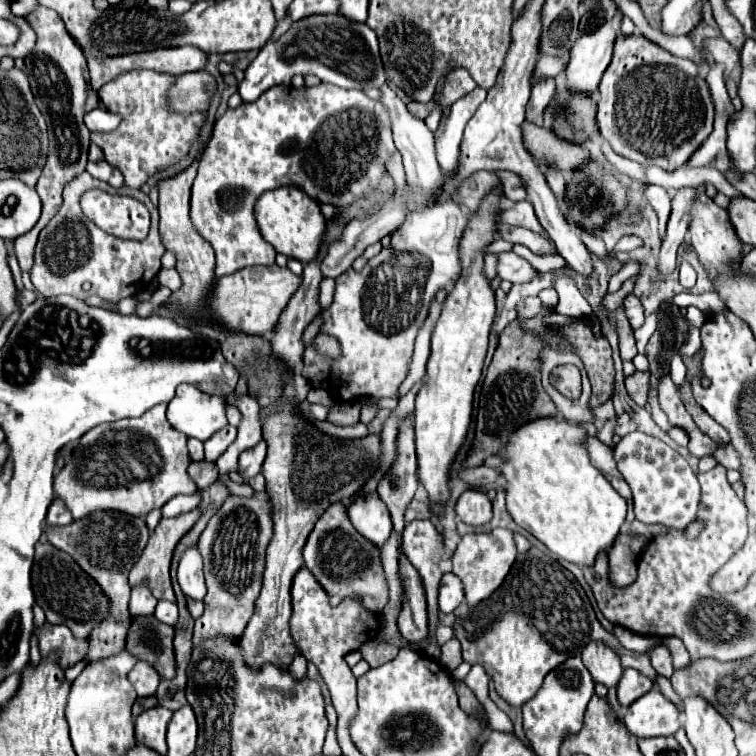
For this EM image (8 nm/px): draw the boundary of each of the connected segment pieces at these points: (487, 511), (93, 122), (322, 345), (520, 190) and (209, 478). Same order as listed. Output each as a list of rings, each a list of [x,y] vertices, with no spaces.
[[[467,489],[457,499],[455,513],[463,523],[467,523],[471,527],[481,527],[493,517],[489,497],[485,493],[481,493],[481,491],[475,491],[475,489]]]
[[[93,109],[87,113],[87,117],[83,117],[83,121],[89,131],[113,131],[121,119],[113,113],[107,113],[107,109]]]
[[[319,333],[313,339],[315,349],[319,349],[319,353],[327,353],[327,357],[339,357],[339,343],[335,341],[335,337],[327,337],[323,333]]]
[[[497,171],[499,179],[501,179],[501,187],[505,191],[505,197],[511,201],[525,201],[527,199],[527,191],[523,185],[523,179],[517,173],[511,171]]]
[[[205,459],[193,461],[189,465],[189,475],[197,483],[199,489],[207,489],[211,483],[217,481],[217,467],[215,467],[215,463],[209,463]]]

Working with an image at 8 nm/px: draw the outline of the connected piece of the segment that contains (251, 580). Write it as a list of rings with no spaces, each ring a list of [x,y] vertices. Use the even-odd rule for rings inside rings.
[[[265,491],[255,493],[251,499],[231,495],[211,517],[197,543],[197,549],[203,557],[207,595],[203,601],[205,613],[195,621],[195,645],[201,645],[205,637],[213,637],[217,633],[231,635],[233,639],[243,635],[243,629],[253,615],[253,603],[261,591],[265,549],[271,541],[271,535],[271,503]]]

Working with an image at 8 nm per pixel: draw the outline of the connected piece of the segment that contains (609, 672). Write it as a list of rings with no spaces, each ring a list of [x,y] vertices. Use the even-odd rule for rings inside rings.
[[[591,641],[591,645],[585,645],[581,659],[583,665],[589,669],[593,681],[603,683],[607,687],[615,687],[619,683],[623,673],[619,657],[613,649],[609,649],[601,641]]]

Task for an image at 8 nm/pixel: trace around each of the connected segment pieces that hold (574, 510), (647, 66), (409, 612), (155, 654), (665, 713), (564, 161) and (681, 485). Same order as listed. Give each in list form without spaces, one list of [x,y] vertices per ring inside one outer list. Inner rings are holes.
[[[545,417],[539,421],[527,421],[527,425],[515,429],[515,433],[507,437],[507,445],[497,453],[497,457],[503,459],[497,471],[505,479],[503,487],[507,495],[507,511],[513,521],[537,537],[557,557],[567,559],[579,567],[593,565],[599,551],[609,551],[627,513],[627,501],[591,465],[583,445],[585,437],[587,431],[581,425],[569,423],[561,417]]]
[[[641,35],[617,37],[613,61],[603,73],[599,85],[599,113],[597,113],[601,135],[611,143],[615,153],[645,165],[657,165],[665,171],[673,171],[677,167],[683,167],[693,155],[693,151],[697,151],[701,143],[709,137],[709,133],[713,131],[713,117],[715,107],[711,101],[709,87],[693,61],[675,57]]]
[[[399,547],[399,573],[403,581],[403,607],[397,619],[399,633],[411,641],[423,641],[427,637],[427,603],[425,589],[417,569],[407,561],[403,549]]]
[[[153,615],[131,617],[127,631],[127,651],[139,661],[147,661],[161,679],[175,677],[175,655],[173,655],[173,627],[163,625]]]
[[[655,687],[627,707],[623,723],[637,739],[673,735],[681,727],[679,709]]]
[[[523,121],[523,143],[541,167],[557,167],[561,171],[571,171],[591,161],[591,153],[587,147],[567,143],[549,129],[531,125],[529,121]]]
[[[629,433],[615,447],[615,461],[633,491],[633,507],[637,521],[645,525],[665,525],[667,529],[683,529],[695,521],[699,511],[699,481],[689,463],[667,443],[645,435]]]

